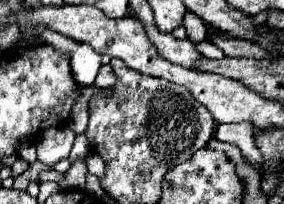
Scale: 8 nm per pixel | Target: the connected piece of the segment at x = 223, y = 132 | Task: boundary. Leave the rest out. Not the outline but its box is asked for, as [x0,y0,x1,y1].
[215,122,263,166]

